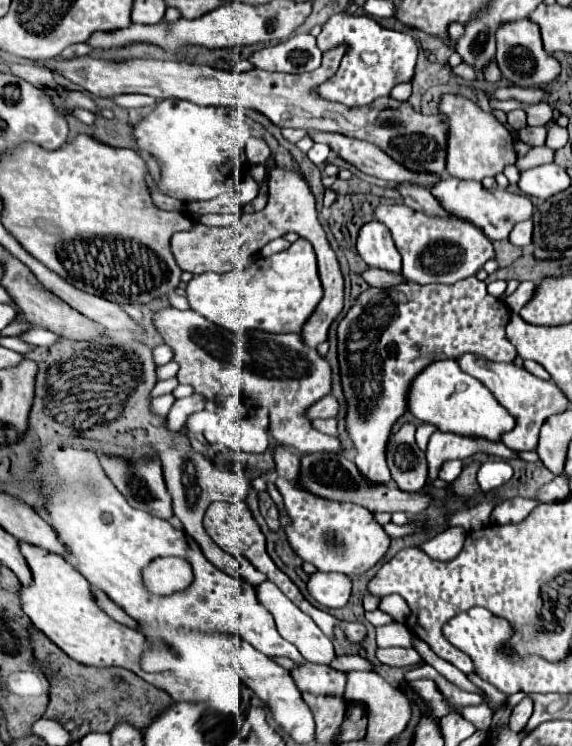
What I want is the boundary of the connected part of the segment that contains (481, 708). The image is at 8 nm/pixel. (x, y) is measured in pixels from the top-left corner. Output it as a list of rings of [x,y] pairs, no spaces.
[[[478,704],[478,706],[466,706],[457,709],[468,721],[472,722],[478,730],[488,730],[490,728],[490,720],[492,720],[492,710],[488,708],[488,704]]]

